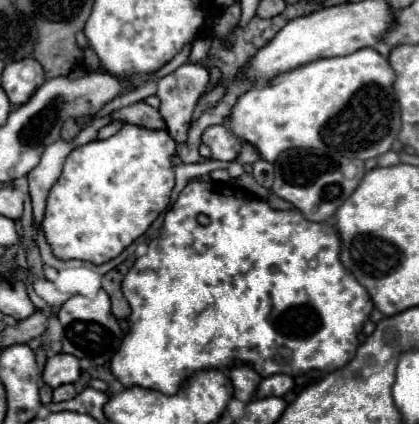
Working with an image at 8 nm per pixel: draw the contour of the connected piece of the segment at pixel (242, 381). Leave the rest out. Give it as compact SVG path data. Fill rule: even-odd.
M234 366L230 370L230 378L234 384L234 396L242 402L250 402L256 396L256 388L262 380L262 376L250 366Z

